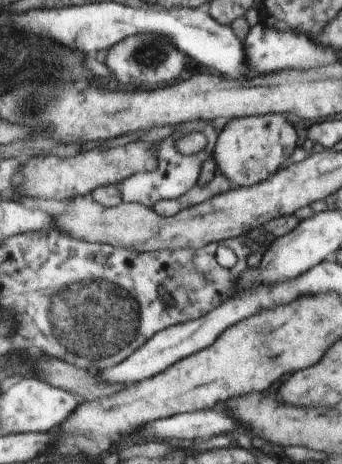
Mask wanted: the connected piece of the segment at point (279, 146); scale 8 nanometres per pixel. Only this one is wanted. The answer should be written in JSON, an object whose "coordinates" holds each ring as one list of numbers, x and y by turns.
{"coordinates":[[263,114,231,120,218,139,214,153,218,170,223,170,235,187,252,186,267,180,291,157,297,145,293,125,281,114]]}

